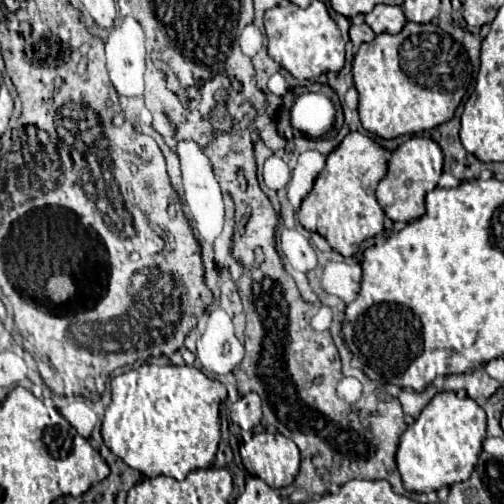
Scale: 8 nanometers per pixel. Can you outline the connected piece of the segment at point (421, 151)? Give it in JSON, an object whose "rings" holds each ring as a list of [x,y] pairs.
{"rings":[[[411,136],[400,148],[392,151],[388,174],[380,180],[376,188],[376,198],[384,214],[394,222],[420,218],[424,214],[424,196],[426,192],[436,188],[442,174],[443,162],[443,152],[438,143],[426,137]]]}

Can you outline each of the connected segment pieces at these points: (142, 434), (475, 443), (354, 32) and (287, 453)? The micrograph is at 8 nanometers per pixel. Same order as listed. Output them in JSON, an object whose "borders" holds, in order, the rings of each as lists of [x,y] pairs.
{"borders":[[[[166,356],[148,361],[156,364],[142,364],[136,370],[112,378],[112,402],[102,420],[102,438],[116,456],[120,456],[130,468],[140,470],[144,476],[172,476],[184,480],[192,470],[212,466],[221,440],[220,404],[226,400],[226,388],[218,380],[204,376],[198,368],[172,366]]],[[[454,392],[436,394],[416,422],[400,436],[396,462],[408,492],[432,492],[470,478],[482,440],[486,438],[486,414],[472,398],[458,398]]],[[[352,24],[350,26],[350,40],[352,45],[360,46],[362,42],[372,42],[374,40],[374,32],[372,28],[368,28],[368,24]]],[[[280,432],[254,434],[239,452],[248,473],[262,478],[270,488],[290,486],[300,468],[298,446]]]]}

